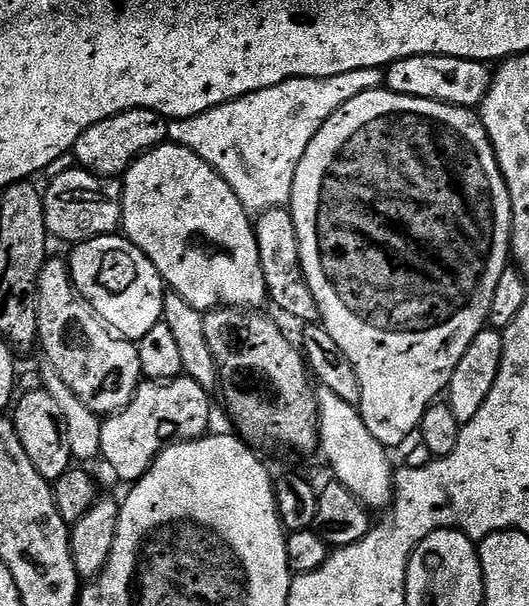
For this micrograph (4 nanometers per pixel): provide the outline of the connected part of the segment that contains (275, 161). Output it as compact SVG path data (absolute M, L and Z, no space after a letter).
M363 67L354 69L354 73L338 73L338 77L322 77L321 79L287 79L284 83L274 85L270 89L255 91L243 95L229 103L211 107L206 113L198 113L194 117L174 119L168 125L168 139L179 146L193 150L202 161L206 161L234 189L238 201L250 213L269 211L275 207L288 207L292 201L294 189L294 173L298 173L298 161L302 161L302 153L306 153L306 145L314 141L314 133L326 125L326 121L346 101L358 97L367 91L375 91L385 82L386 75L379 67Z

